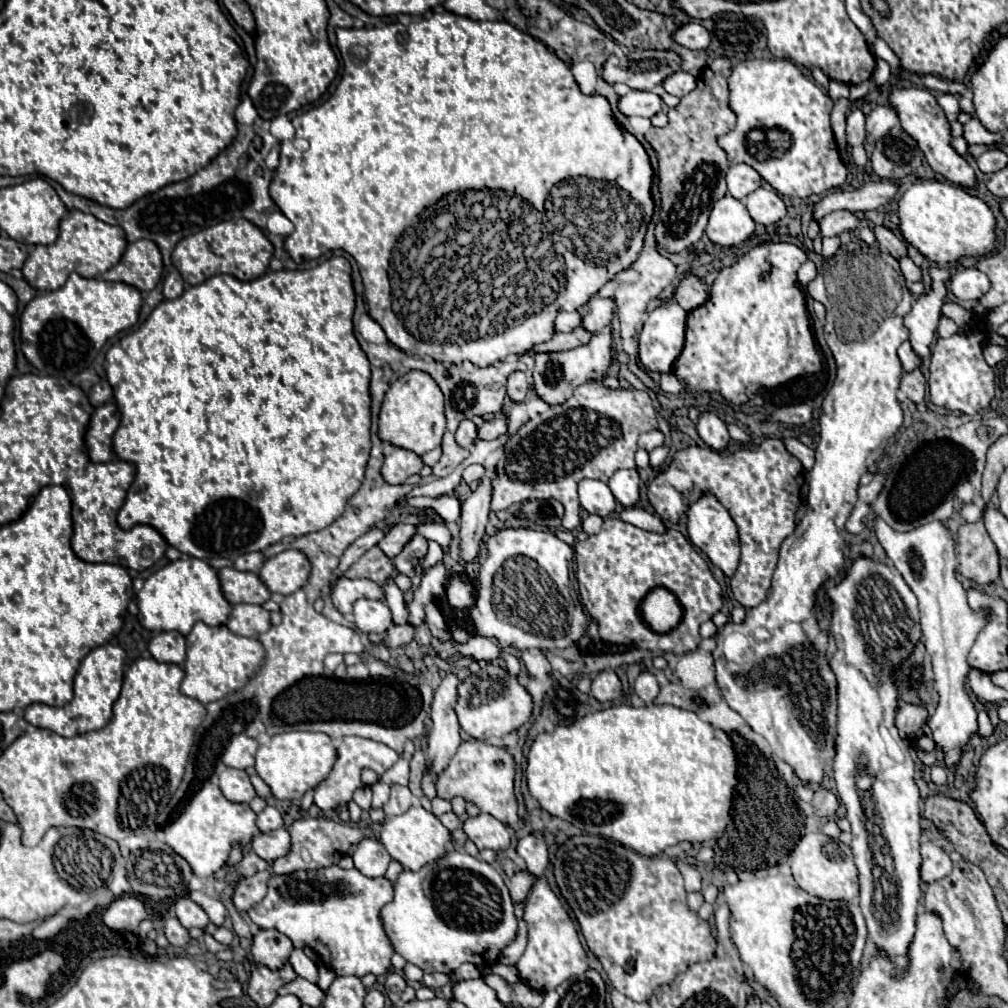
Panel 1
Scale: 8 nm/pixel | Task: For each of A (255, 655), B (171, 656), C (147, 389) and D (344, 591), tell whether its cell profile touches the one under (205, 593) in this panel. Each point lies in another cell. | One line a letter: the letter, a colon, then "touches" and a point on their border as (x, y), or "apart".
A: touches (206, 624)
B: touches (170, 631)
C: touches (195, 557)
D: apart

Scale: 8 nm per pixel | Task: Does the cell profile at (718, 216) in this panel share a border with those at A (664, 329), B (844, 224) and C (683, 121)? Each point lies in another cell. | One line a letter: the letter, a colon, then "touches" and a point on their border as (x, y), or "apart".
A: apart
B: apart
C: touches (710, 211)

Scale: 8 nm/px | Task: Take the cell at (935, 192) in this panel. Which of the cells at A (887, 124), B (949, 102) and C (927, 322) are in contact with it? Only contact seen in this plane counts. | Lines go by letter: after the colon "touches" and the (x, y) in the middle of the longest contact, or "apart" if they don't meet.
A: apart
B: apart
C: touches (947, 265)

